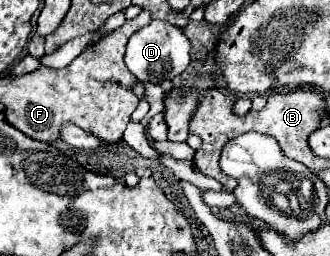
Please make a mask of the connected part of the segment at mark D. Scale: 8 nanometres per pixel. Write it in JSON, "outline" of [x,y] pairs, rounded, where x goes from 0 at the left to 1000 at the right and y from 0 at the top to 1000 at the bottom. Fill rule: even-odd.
{"outline":[[[455,82],[442,105],[412,121],[382,176],[382,262],[424,324],[503,324],[533,293],[558,285],[576,254],[576,168],[552,113],[521,105],[509,82]]]}

